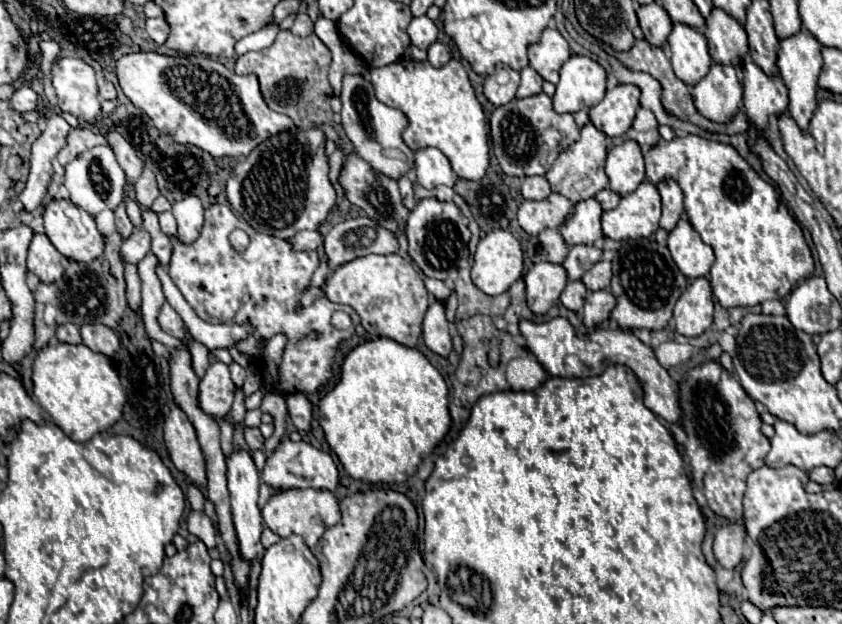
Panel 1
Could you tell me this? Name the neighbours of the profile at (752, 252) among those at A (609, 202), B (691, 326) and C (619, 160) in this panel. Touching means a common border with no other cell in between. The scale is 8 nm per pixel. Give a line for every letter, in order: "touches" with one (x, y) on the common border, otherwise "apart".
A: apart
B: touches (711, 287)
C: touches (644, 164)

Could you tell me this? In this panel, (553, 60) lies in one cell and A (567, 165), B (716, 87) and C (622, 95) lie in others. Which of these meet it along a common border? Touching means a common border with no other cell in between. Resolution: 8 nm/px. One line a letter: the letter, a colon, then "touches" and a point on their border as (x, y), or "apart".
A: apart
B: apart
C: apart

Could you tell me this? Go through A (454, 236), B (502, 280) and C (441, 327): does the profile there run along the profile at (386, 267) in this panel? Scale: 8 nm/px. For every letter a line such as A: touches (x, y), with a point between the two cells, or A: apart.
A: touches (415, 265)
B: apart
C: touches (424, 315)

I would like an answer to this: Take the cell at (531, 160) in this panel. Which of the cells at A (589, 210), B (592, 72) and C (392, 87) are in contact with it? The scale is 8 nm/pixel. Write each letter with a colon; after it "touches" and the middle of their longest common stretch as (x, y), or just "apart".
A: apart
B: touches (558, 111)
C: touches (487, 127)

